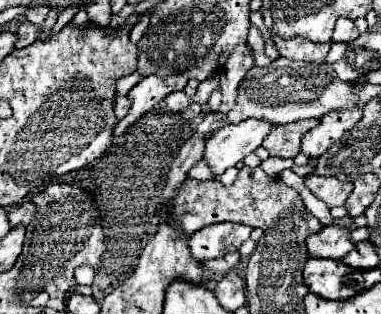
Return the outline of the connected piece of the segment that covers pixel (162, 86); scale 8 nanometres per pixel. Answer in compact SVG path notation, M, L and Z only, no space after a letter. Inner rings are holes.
M176 75L176 77L146 77L142 79L138 85L134 85L128 93L130 99L130 113L120 119L114 127L114 139L118 139L118 135L122 135L122 131L126 131L126 127L130 127L130 123L134 123L134 119L138 119L138 115L146 115L148 109L152 109L156 103L160 103L168 93L172 91L182 91L186 87L186 77L184 75Z

